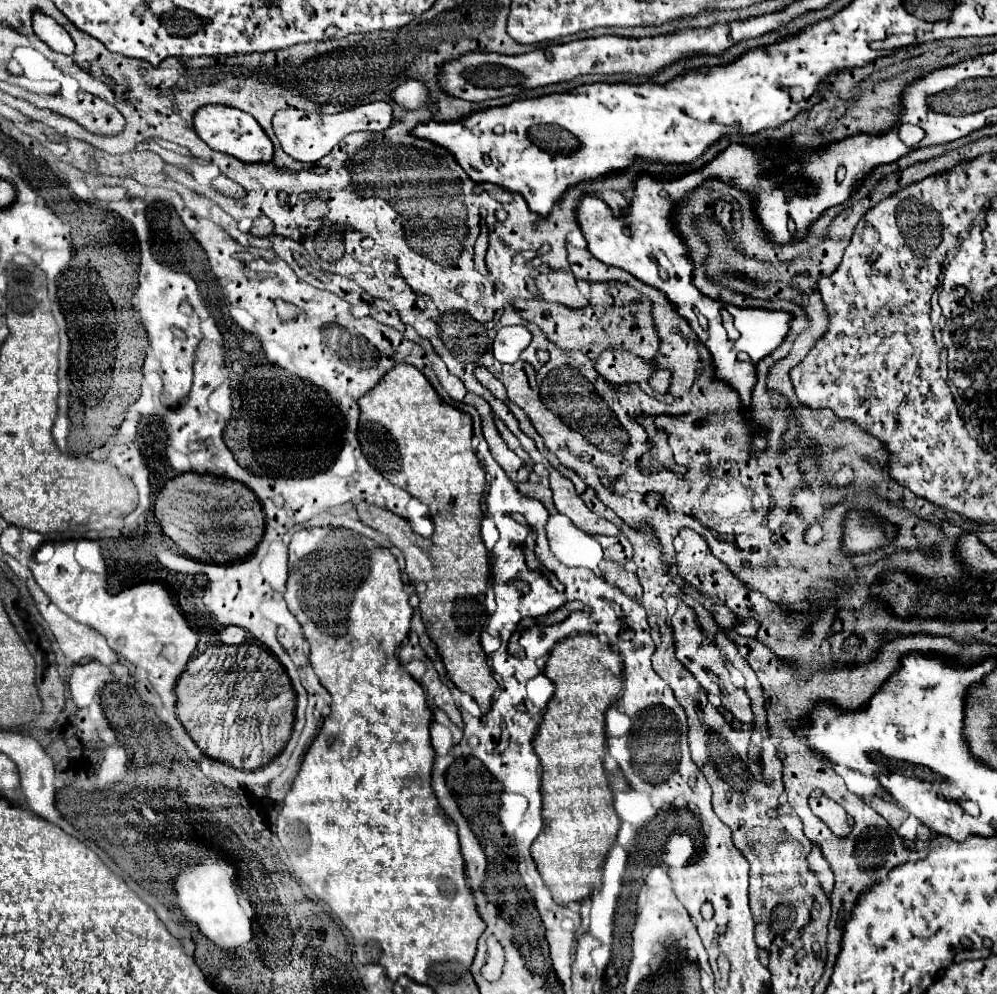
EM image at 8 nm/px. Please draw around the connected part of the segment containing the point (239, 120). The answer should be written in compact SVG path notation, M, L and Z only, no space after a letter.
M205 105L195 113L195 131L197 135L215 151L237 157L243 163L267 163L273 157L273 143L263 133L261 125L245 111L225 107L225 105Z

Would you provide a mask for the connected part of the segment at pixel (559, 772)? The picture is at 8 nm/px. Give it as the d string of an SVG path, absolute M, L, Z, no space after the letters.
M591 633L567 637L557 643L546 665L543 672L553 682L555 691L531 743L543 769L541 795L545 829L541 829L533 841L531 855L555 903L567 905L589 897L593 889L601 885L599 867L605 853L613 847L621 825L603 769L603 713L619 697L623 677L621 657Z

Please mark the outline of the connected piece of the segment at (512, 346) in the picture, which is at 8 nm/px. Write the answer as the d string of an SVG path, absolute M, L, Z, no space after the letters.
M525 325L501 327L493 341L493 355L501 363L515 363L531 343L531 331Z

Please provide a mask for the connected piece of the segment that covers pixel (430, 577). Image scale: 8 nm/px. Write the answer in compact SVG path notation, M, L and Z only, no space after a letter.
M399 363L393 369L389 369L383 375L383 379L371 389L371 393L365 393L359 399L359 409L361 417L357 437L367 461L391 483L401 485L405 491L409 491L413 497L417 497L421 503L429 507L435 531L431 537L421 537L415 531L411 531L409 523L403 517L391 513L389 509L371 505L367 501L357 503L357 515L365 525L387 535L389 541L403 553L407 577L415 585L415 593L419 595L421 621L429 637L437 645L449 679L455 683L459 691L471 695L479 703L479 707L487 711L491 707L491 695L497 687L497 681L491 675L491 667L487 665L487 655L483 653L479 643L479 635L487 625L485 591L489 587L487 579L491 571L489 553L479 537L479 521L483 517L481 499L487 481L485 471L481 469L479 459L475 457L471 447L473 439L471 415L443 403L443 399L431 387L425 375L407 363Z

